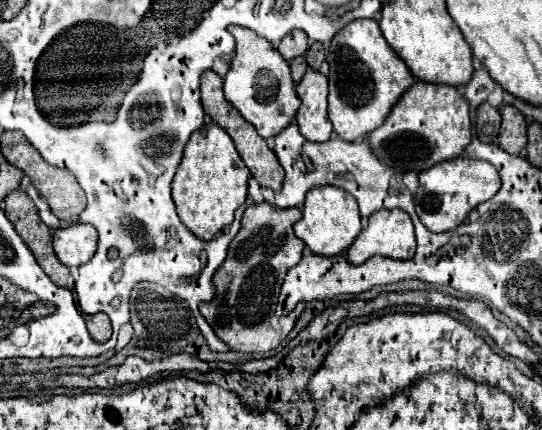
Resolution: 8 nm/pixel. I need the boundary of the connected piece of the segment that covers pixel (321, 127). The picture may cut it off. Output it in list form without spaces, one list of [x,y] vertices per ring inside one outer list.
[[[308,69],[302,81],[298,83],[298,97],[302,105],[296,113],[296,123],[300,133],[308,141],[326,141],[332,133],[332,123],[326,115],[326,95],[328,95],[328,81],[320,71]]]

